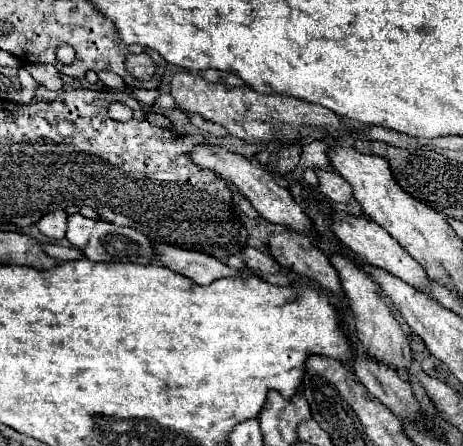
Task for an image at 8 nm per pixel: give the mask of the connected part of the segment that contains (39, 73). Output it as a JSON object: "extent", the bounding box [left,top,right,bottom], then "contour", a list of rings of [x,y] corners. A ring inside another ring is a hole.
{"extent":[26,64,64,90],"contour":[[[26,64],[26,70],[38,84],[46,86],[48,90],[60,90],[64,86],[60,73],[52,64]]]}

